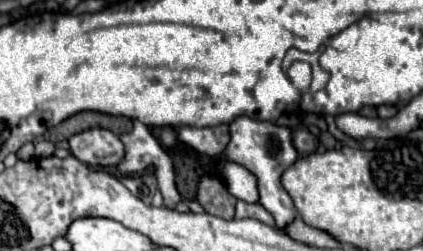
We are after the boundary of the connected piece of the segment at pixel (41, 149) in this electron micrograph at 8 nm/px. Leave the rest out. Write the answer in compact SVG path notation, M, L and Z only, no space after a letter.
M41 139L41 141L37 141L37 143L35 143L36 158L41 159L51 157L51 155L53 155L53 151L55 151L55 145L53 145L51 141L45 141L45 139Z

